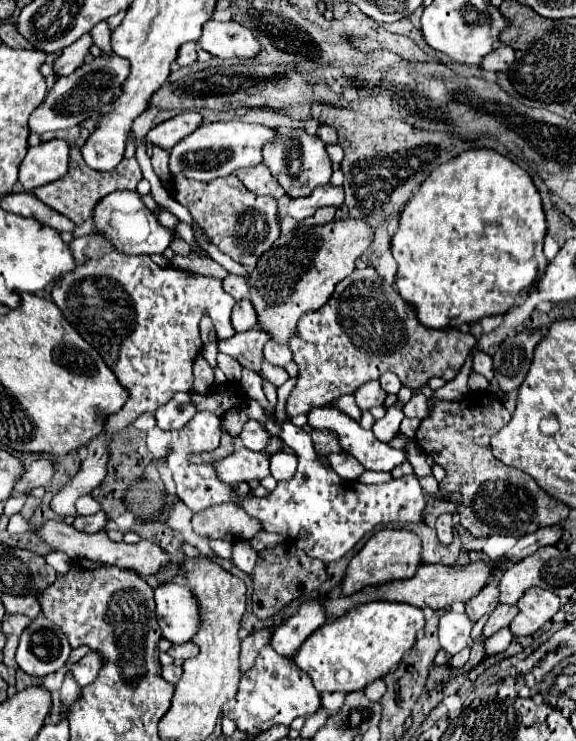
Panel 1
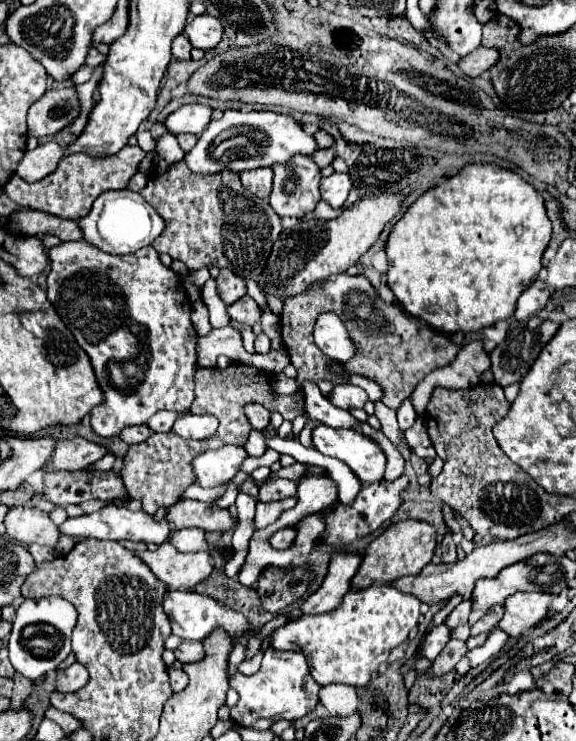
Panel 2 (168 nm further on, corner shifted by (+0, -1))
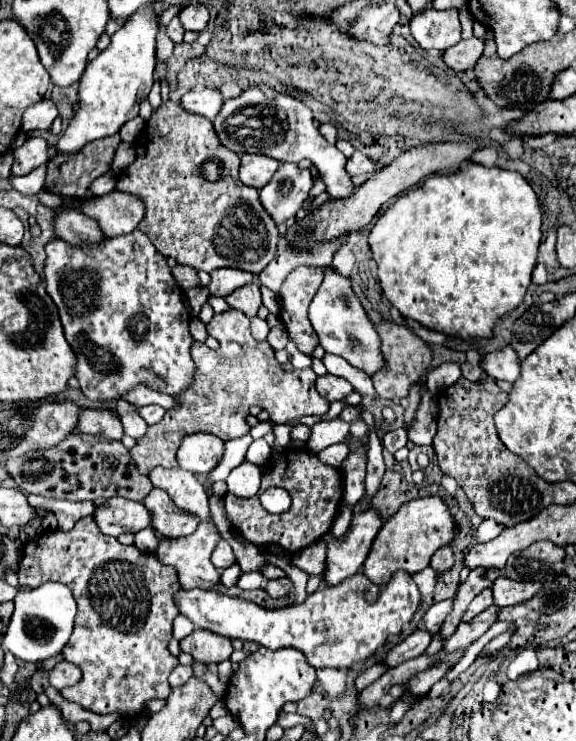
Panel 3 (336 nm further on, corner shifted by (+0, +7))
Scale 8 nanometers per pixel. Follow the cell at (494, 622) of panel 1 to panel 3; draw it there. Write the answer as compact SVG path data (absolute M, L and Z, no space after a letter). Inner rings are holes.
M488 588L488 590L482 590L474 600L472 600L472 604L468 606L468 610L466 610L466 614L464 614L464 622L472 622L472 618L476 618L476 614L480 614L482 610L486 610L488 606L492 606L494 602L492 602L492 590Z

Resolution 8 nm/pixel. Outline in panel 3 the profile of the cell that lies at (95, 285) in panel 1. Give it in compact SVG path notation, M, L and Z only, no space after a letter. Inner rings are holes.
M134 230L132 234L104 238L102 242L84 246L72 246L54 238L46 244L44 280L46 292L58 306L68 344L76 350L76 378L88 400L114 404L140 384L168 396L180 396L192 386L196 366L190 358L194 344L188 330L190 312L186 310L184 294L176 286L166 258L158 254L144 232Z

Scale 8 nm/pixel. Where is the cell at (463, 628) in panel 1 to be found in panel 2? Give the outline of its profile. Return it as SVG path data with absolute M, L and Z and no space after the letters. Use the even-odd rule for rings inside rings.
M444 624L434 626L434 628L424 636L422 644L418 646L418 654L420 654L422 658L428 658L428 660L436 658L436 656L440 654L440 650L446 646L446 642L450 640L448 634L450 634L450 628L448 628L448 626L444 626Z

